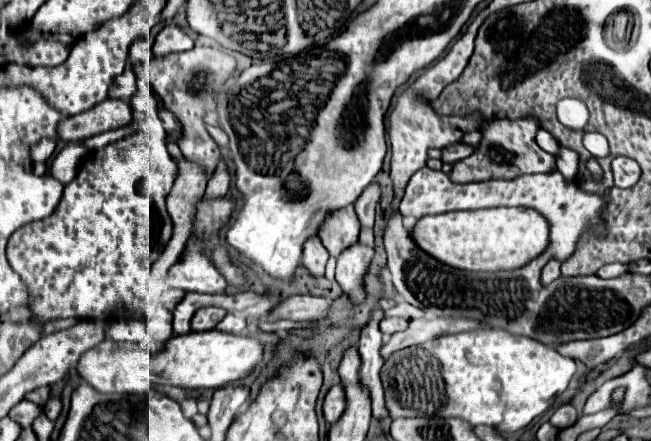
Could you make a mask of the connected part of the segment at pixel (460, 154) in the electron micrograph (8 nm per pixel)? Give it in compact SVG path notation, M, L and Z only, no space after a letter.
M464 142L454 144L454 146L448 146L448 148L444 148L444 150L442 150L442 162L454 164L454 162L464 160L466 156L470 156L470 152L472 152L472 150L476 150L476 148L474 148L474 146L470 146L470 144L464 144Z

